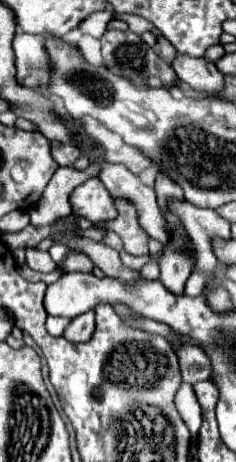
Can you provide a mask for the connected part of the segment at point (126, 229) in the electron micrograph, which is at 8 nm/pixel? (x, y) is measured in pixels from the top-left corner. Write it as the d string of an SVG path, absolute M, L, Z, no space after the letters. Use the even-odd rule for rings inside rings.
M116 201L118 217L114 221L104 221L102 231L114 231L120 235L124 249L130 255L148 255L148 241L146 233L142 233L142 227L138 225L138 215L134 213L134 205L126 205L126 201Z

